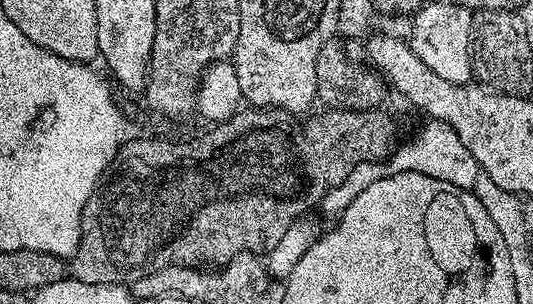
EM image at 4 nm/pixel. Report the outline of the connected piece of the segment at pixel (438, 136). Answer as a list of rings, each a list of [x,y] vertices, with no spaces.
[[[436,122],[425,124],[413,138],[405,143],[402,141],[386,160],[359,163],[350,168],[335,190],[329,191],[321,200],[320,211],[323,210],[333,216],[332,218],[338,217],[372,183],[397,173],[421,173],[431,178],[438,178],[443,182],[450,182],[453,186],[461,188],[461,148],[463,142],[459,141],[459,136],[455,134],[449,124]]]

